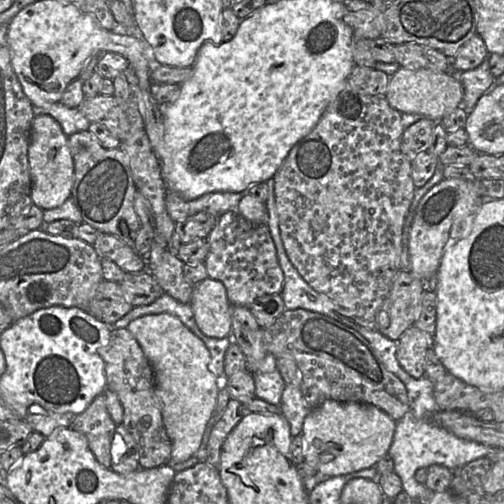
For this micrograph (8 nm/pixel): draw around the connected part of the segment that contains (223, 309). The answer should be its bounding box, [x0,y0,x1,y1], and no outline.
[190,278,232,338]

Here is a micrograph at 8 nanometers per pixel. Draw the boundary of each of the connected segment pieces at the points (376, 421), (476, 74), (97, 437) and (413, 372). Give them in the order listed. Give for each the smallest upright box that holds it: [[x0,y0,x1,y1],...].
[[301,400,397,477],[453,54,495,115],[70,396,117,468],[396,325,433,378]]

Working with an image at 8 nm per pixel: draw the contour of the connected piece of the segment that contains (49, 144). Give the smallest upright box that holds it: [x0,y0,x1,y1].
[28,114,74,210]

